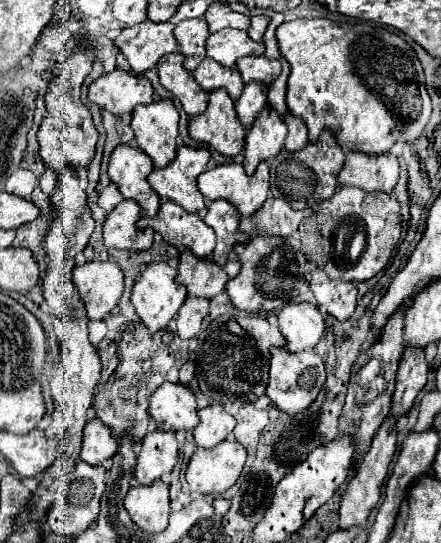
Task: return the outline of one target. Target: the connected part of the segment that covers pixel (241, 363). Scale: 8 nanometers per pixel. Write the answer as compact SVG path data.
M224 314L216 318L198 336L196 354L196 380L200 390L218 404L246 404L250 398L258 398L266 390L270 370L270 348L284 346L278 326L272 326L262 316L234 316Z

